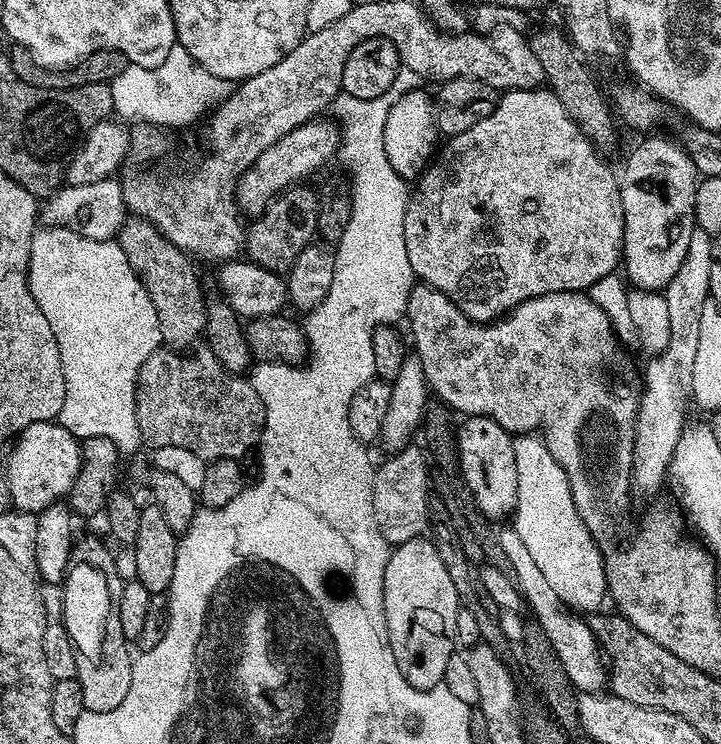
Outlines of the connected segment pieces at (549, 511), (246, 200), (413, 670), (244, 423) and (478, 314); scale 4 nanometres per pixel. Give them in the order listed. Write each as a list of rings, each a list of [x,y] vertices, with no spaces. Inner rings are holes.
[[[517,435],[512,445],[514,462],[518,466],[516,533],[522,538],[526,550],[530,550],[546,582],[550,582],[550,590],[554,590],[569,609],[580,614],[592,612],[606,600],[604,556],[574,506],[568,476],[539,435]]]
[[[317,118],[308,120],[302,126],[298,126],[290,134],[278,138],[270,150],[262,150],[258,158],[236,182],[236,207],[245,217],[255,218],[261,216],[266,206],[273,198],[293,187],[303,176],[316,172],[328,159],[333,159],[334,149],[338,144],[338,132],[331,119]],[[332,124],[333,128],[332,129]],[[248,215],[248,216],[247,216]]]
[[[417,538],[397,544],[391,549],[384,575],[384,613],[398,670],[402,670],[402,678],[406,678],[410,686],[432,690],[443,681],[446,662],[450,662],[458,648],[456,623],[460,607],[460,595],[454,586],[454,578],[446,574],[446,566],[431,539]]]
[[[201,346],[197,350],[196,356],[186,355],[180,350],[158,350],[152,357],[145,362],[140,371],[140,379],[136,381],[136,425],[140,431],[139,439],[145,440],[149,444],[149,449],[155,450],[162,446],[182,446],[182,450],[191,450],[198,454],[205,462],[214,460],[240,460],[249,455],[259,445],[260,436],[264,432],[264,403],[262,398],[258,398],[258,390],[254,390],[251,379],[245,378],[240,374],[227,372],[218,362],[218,358],[207,346]]]
[[[544,86],[531,88],[530,90],[505,91],[497,99],[496,106],[490,114],[486,114],[478,122],[474,122],[474,126],[470,126],[470,130],[451,137],[445,144],[448,145],[444,149],[441,147],[435,159],[420,173],[415,181],[414,191],[408,197],[408,209],[406,210],[406,222],[404,223],[406,226],[406,254],[410,254],[410,266],[412,267],[413,277],[417,281],[429,284],[434,290],[446,294],[446,298],[450,298],[450,302],[454,302],[454,306],[458,306],[458,310],[462,310],[462,314],[466,314],[471,320],[477,320],[479,324],[487,324],[493,320],[499,320],[501,316],[507,316],[512,309],[522,302],[533,300],[539,296],[545,296],[551,292],[584,292],[585,290],[590,290],[602,278],[613,275],[621,267],[622,253],[624,251],[624,215],[622,214],[622,198],[620,197],[620,182],[617,173],[612,173],[604,165],[605,157],[588,141],[586,134],[582,134],[582,130],[576,123],[568,117],[566,106],[562,106],[562,102],[557,98],[555,92]]]

